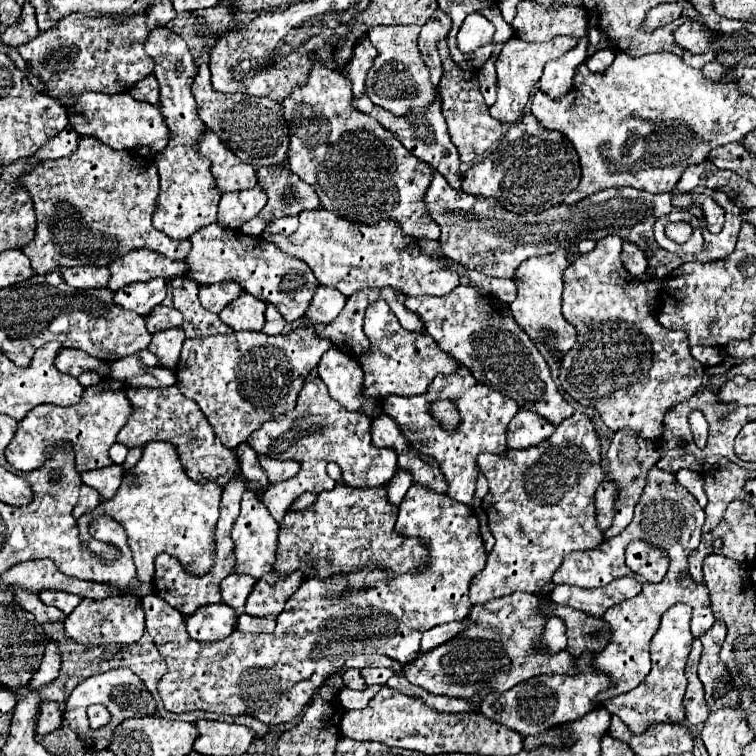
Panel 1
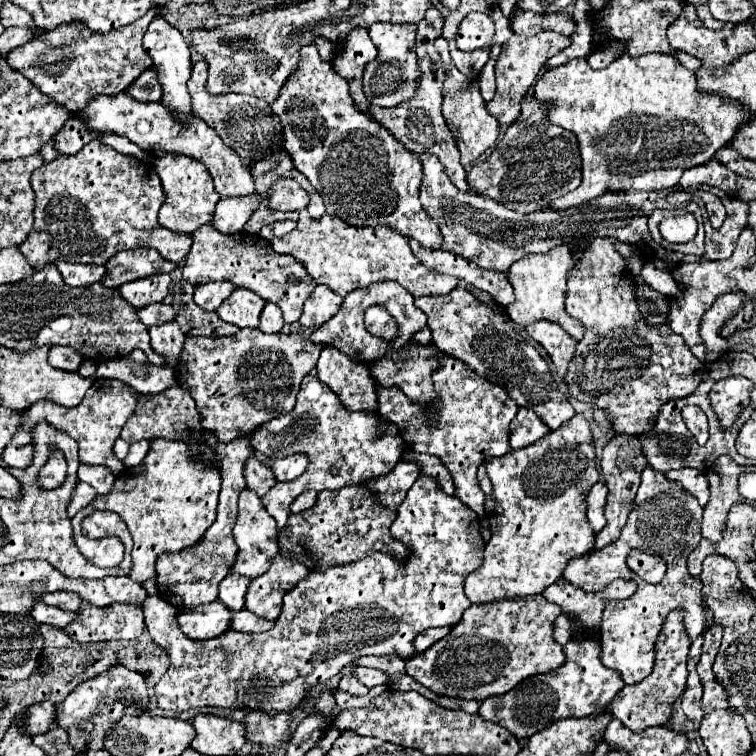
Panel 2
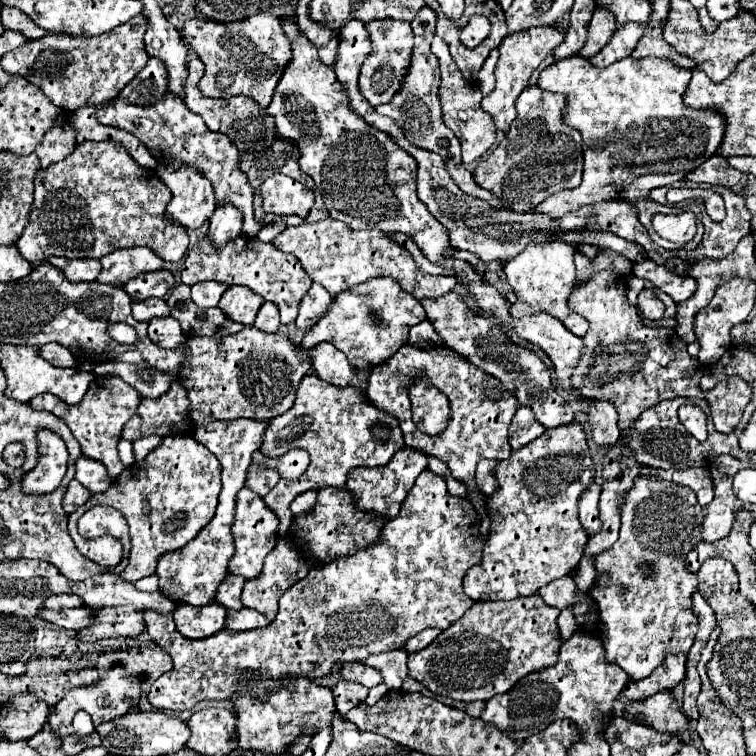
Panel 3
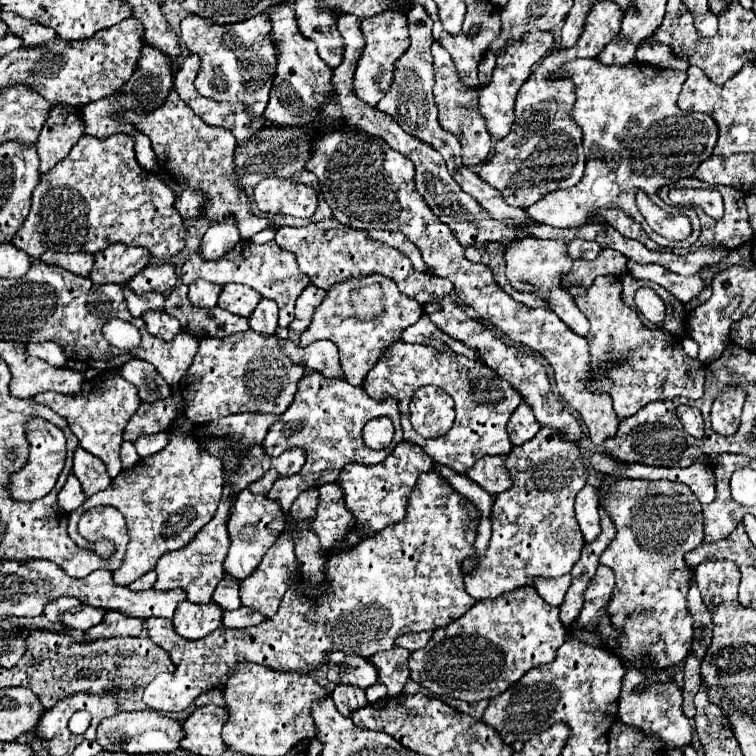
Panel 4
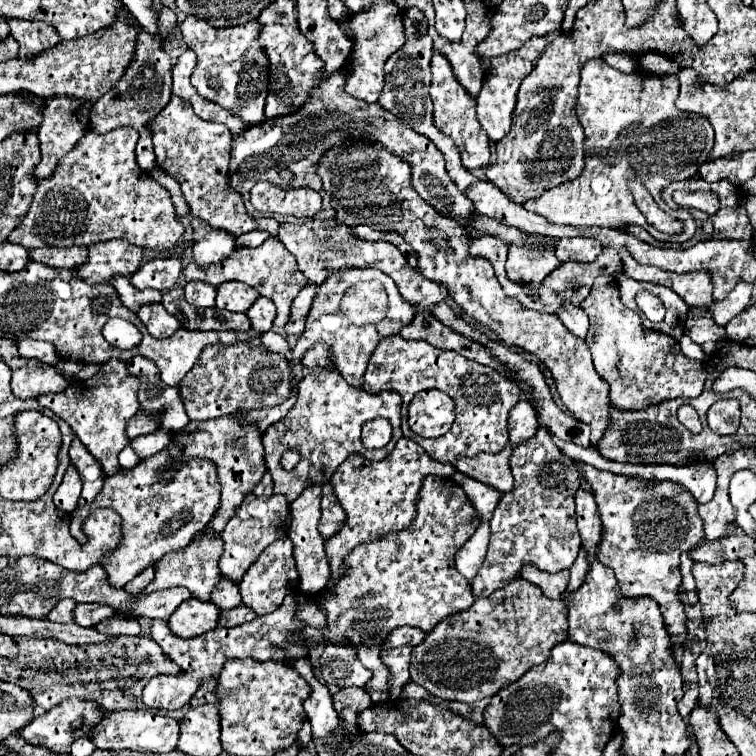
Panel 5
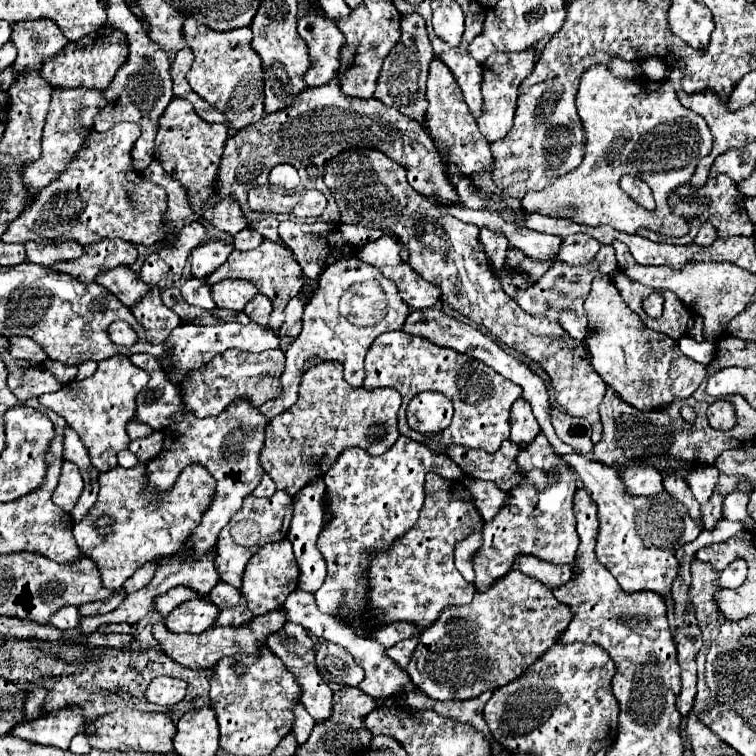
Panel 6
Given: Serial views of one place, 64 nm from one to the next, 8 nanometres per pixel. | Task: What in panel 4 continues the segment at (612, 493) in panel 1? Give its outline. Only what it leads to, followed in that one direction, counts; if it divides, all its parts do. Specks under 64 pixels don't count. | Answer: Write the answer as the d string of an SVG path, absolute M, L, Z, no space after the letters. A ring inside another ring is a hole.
M588 484L576 496L576 520L584 534L584 542L590 544L600 536L600 514L598 514L598 488Z

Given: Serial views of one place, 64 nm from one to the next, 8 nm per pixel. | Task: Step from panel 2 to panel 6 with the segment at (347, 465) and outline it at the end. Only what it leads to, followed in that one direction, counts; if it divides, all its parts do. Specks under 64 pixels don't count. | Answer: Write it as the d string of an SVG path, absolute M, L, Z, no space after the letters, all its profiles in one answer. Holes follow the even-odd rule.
M318 362L302 374L296 404L268 422L260 464L276 482L278 490L286 488L294 496L308 484L308 480L324 476L336 456L348 446L360 446L372 456L386 452L386 448L390 448L400 436L396 426L400 404L402 398L394 388L352 388L344 380L344 366L340 362ZM372 426L384 430L382 440L368 440L368 430Z

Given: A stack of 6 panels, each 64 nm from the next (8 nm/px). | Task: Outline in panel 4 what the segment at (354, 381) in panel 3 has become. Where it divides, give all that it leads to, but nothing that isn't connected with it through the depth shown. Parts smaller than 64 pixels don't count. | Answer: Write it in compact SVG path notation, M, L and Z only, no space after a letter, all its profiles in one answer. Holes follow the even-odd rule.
M280 338L280 350L294 364L304 364L304 368L316 370L328 378L344 378L340 360L338 360L338 348L328 340L320 340L306 348L298 348L292 340Z

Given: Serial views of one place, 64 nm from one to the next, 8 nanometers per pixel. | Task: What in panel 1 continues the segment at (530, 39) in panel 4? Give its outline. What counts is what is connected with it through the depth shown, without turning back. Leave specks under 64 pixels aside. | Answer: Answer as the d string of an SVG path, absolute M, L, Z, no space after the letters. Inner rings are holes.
M554 36L552 40L548 40L544 44L532 44L532 42L524 42L520 38L510 38L508 42L504 42L504 48L496 60L498 100L494 106L490 106L490 114L500 122L508 122L508 124L518 122L524 114L524 106L530 98L530 92L534 90L534 84L542 76L544 64L548 60L560 58L564 52L572 50L574 46L576 46L576 38L572 38L572 36Z

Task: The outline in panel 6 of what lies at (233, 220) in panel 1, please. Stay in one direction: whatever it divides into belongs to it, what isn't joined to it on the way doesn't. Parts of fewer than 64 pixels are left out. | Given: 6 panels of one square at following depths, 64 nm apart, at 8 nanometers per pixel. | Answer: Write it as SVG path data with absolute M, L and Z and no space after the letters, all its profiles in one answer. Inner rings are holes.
M208 240L200 248L194 248L194 252L190 256L192 276L198 278L200 282L206 282L206 276L210 276L210 272L220 268L232 250L234 248L230 244L224 244L220 240Z

